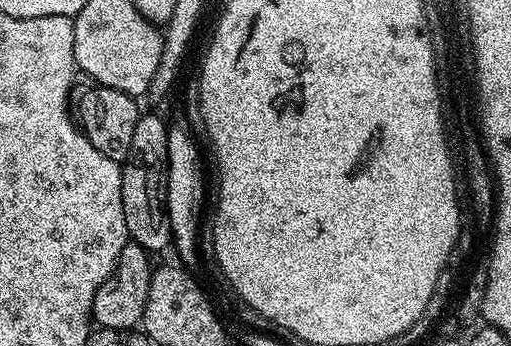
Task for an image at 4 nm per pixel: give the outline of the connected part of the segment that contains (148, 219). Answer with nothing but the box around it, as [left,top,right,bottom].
[121,113,172,252]

